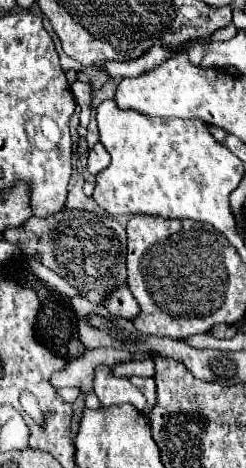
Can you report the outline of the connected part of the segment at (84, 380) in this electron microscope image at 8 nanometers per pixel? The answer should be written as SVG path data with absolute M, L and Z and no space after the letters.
M95 349L87 351L85 355L69 361L65 369L51 375L51 385L55 388L79 387L85 395L93 392L94 369L97 365L108 363L110 368L123 361L131 359L127 351L113 351L113 349Z

